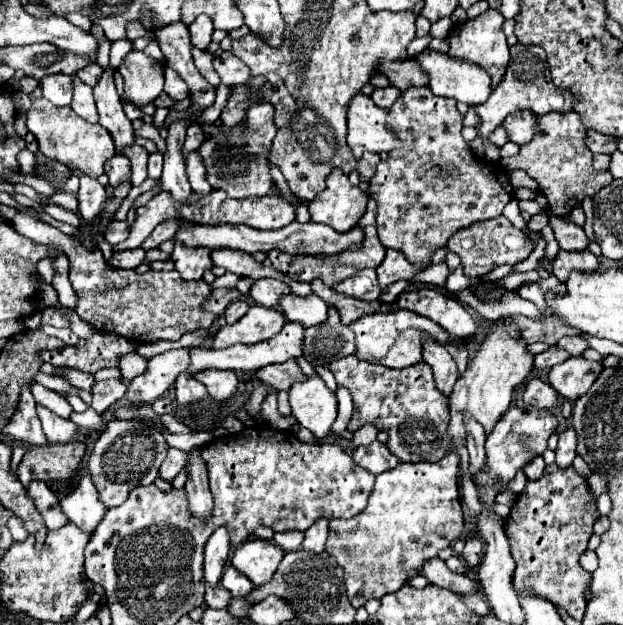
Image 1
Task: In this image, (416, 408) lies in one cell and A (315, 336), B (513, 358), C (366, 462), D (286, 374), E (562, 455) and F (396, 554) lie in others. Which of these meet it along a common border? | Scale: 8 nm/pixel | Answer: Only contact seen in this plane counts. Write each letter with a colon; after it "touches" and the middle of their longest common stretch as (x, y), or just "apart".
A: touches (340, 357)
B: touches (447, 424)
C: touches (392, 453)
D: apart
E: apart
F: touches (423, 461)

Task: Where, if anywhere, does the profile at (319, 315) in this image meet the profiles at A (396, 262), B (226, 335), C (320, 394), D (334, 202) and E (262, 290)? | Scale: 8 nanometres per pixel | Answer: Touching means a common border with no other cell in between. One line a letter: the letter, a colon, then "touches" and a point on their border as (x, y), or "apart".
A: apart
B: touches (283, 314)
C: apart
D: apart
E: touches (280, 299)

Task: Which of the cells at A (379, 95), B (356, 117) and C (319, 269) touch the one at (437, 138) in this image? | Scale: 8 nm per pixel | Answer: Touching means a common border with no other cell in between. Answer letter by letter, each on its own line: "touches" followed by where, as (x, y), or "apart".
A: touches (394, 101)
B: touches (396, 134)
C: touches (376, 225)

